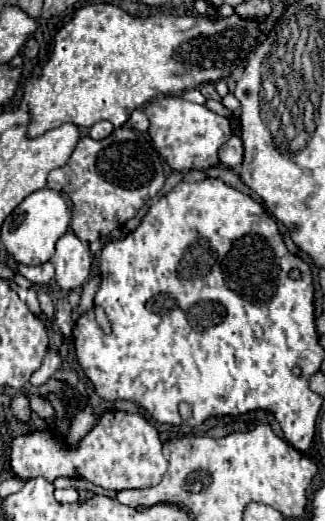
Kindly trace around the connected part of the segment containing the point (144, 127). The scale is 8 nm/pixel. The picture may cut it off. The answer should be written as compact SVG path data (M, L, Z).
M141 108L131 114L131 124L133 124L133 128L139 130L139 132L147 132L147 130L149 130L149 118L145 116L145 112L143 112Z

